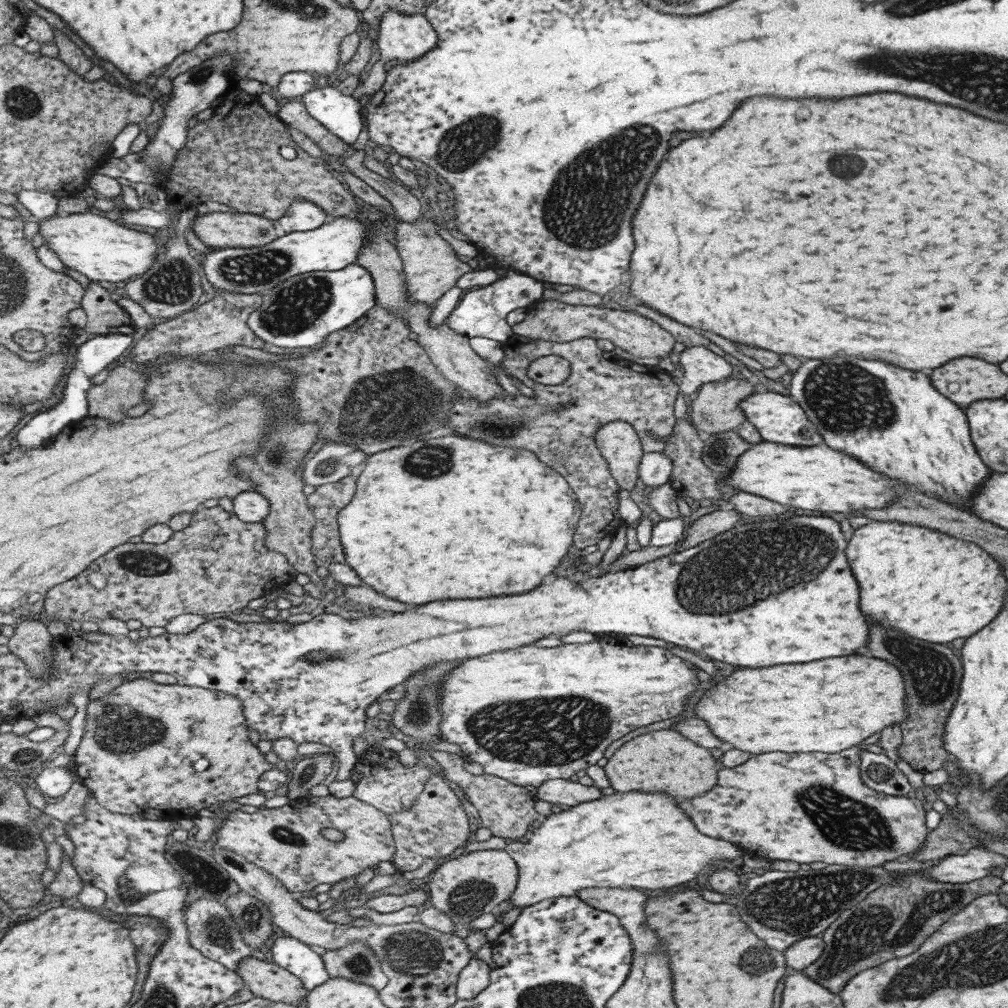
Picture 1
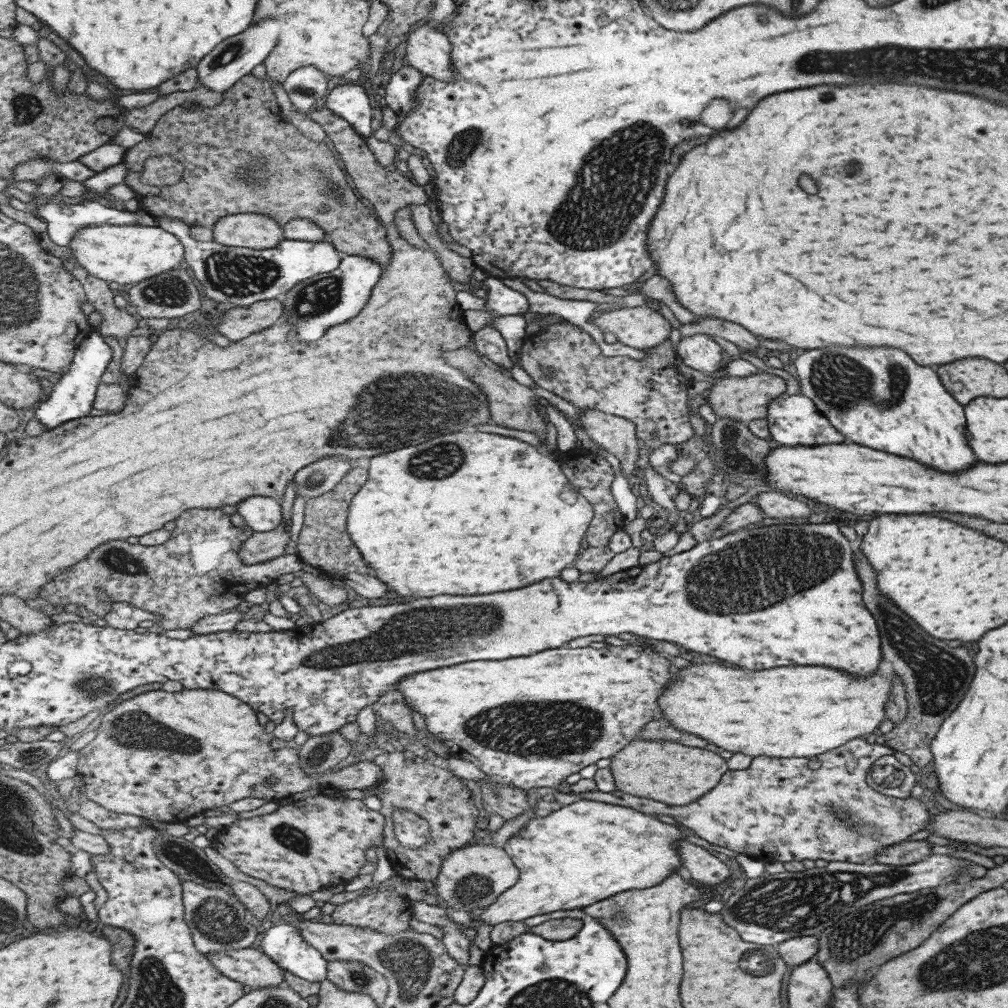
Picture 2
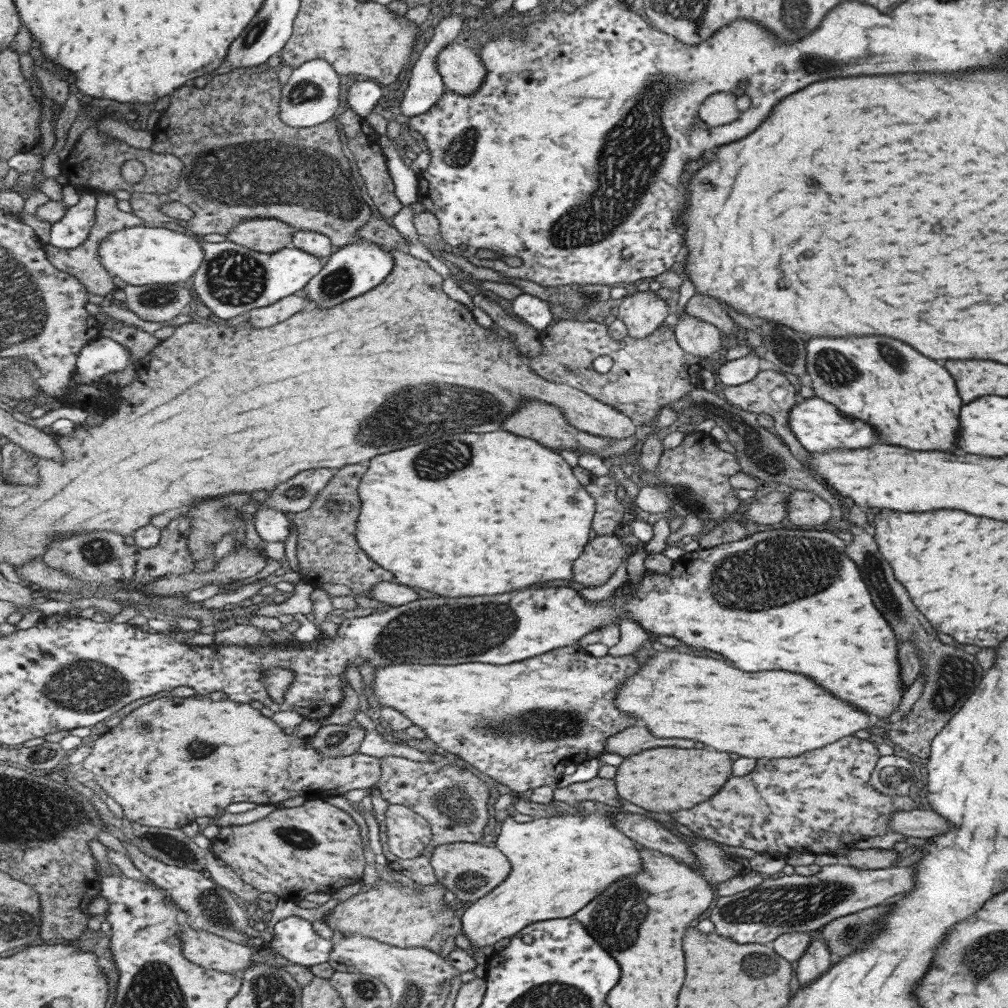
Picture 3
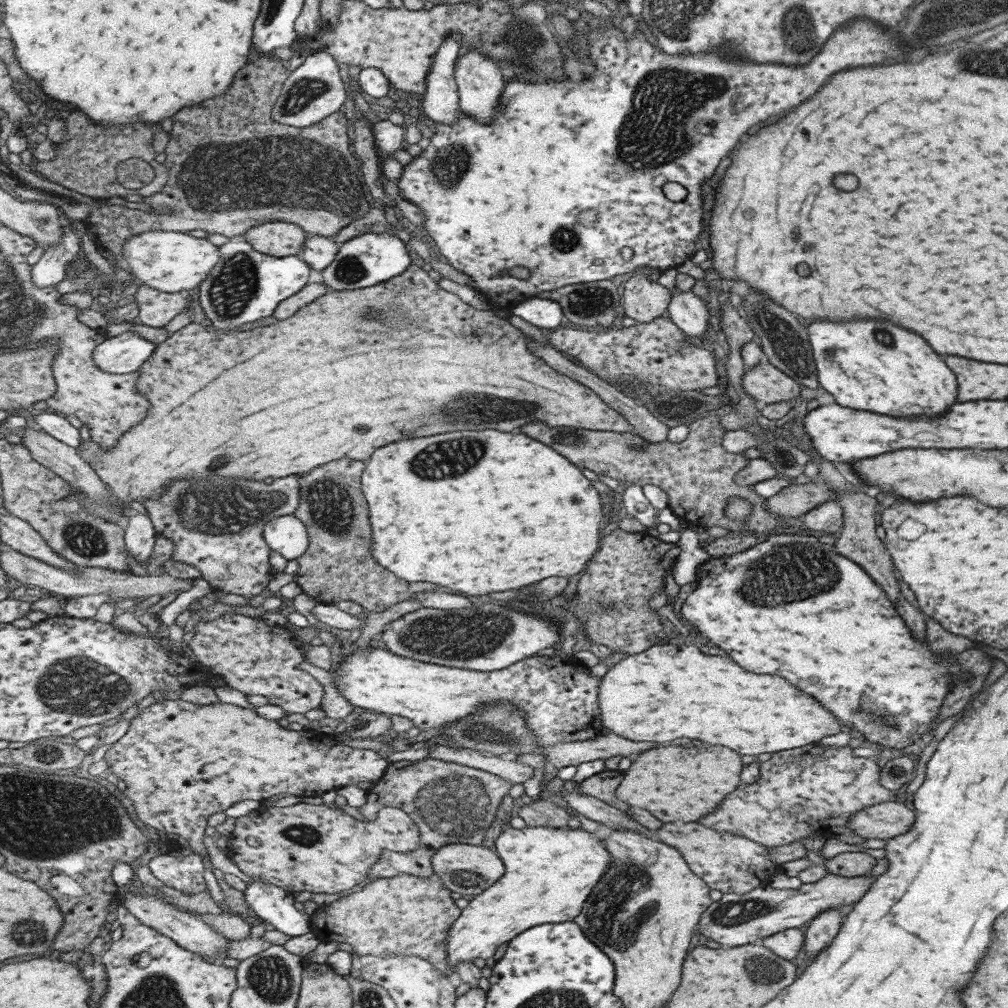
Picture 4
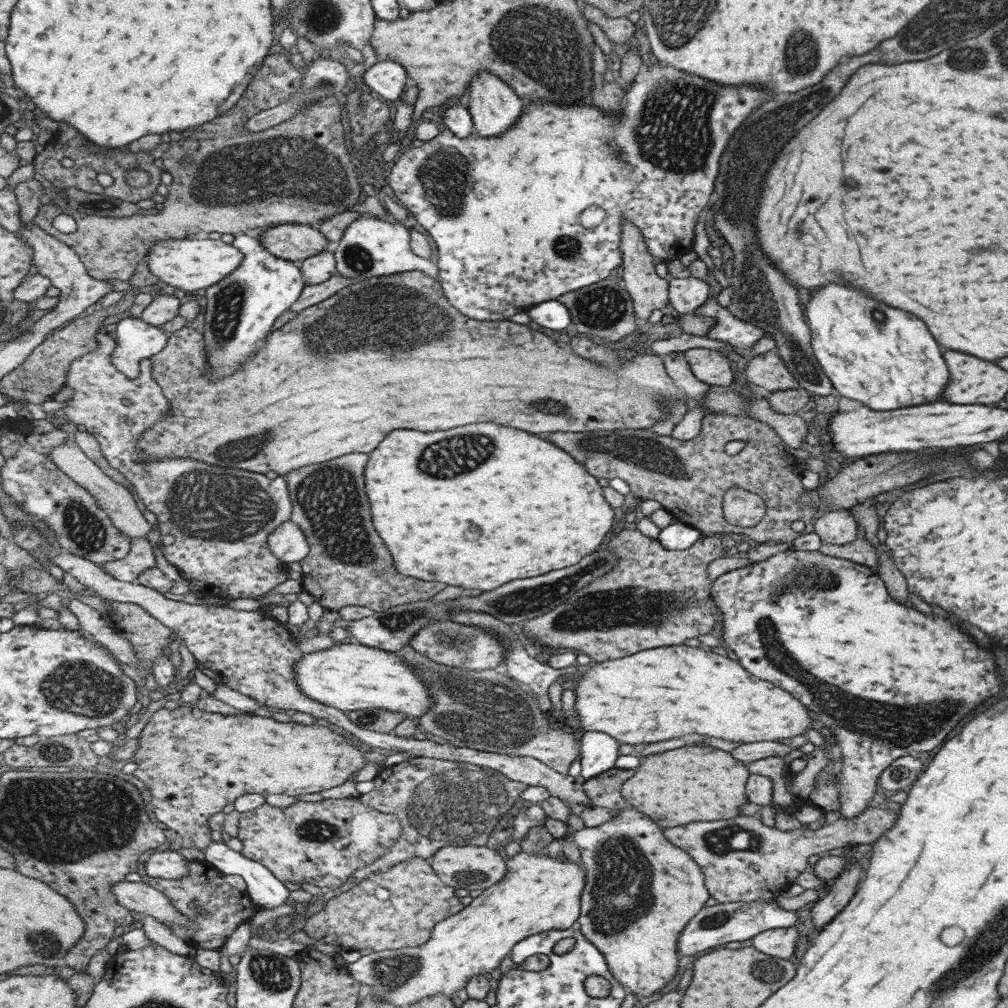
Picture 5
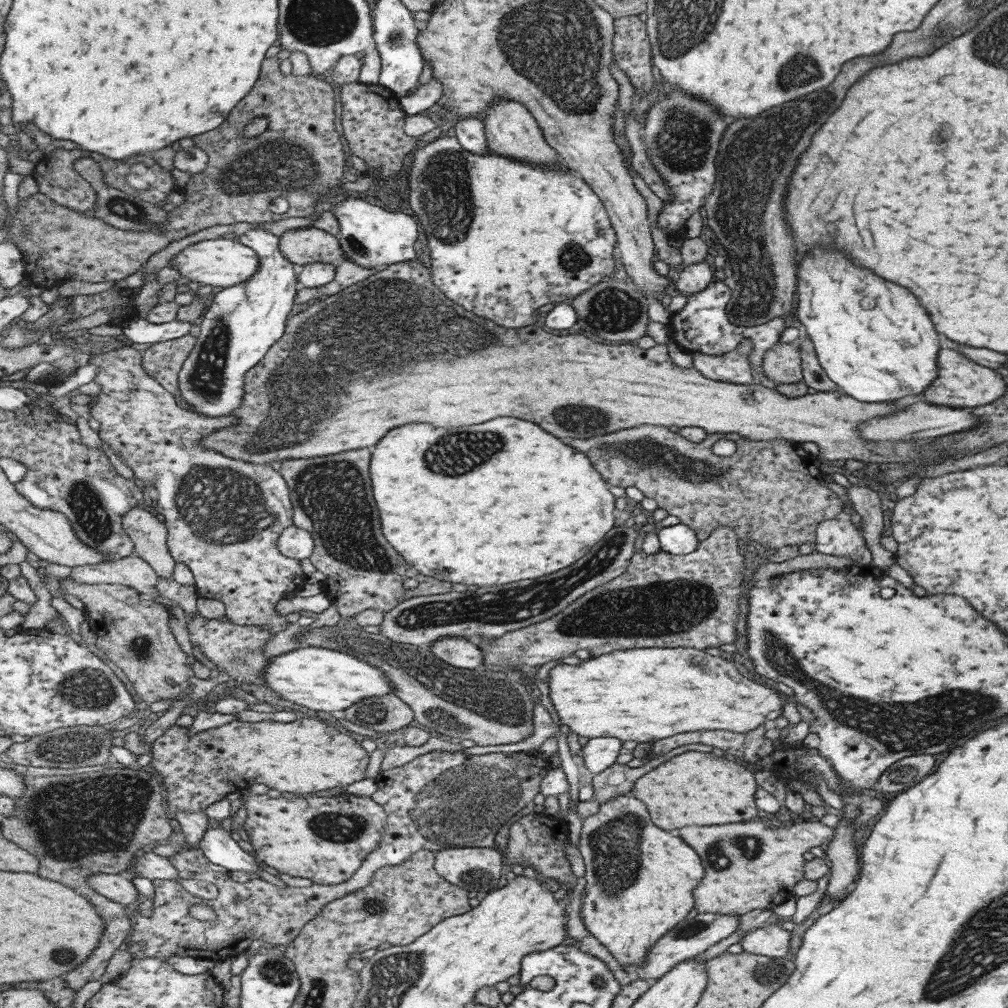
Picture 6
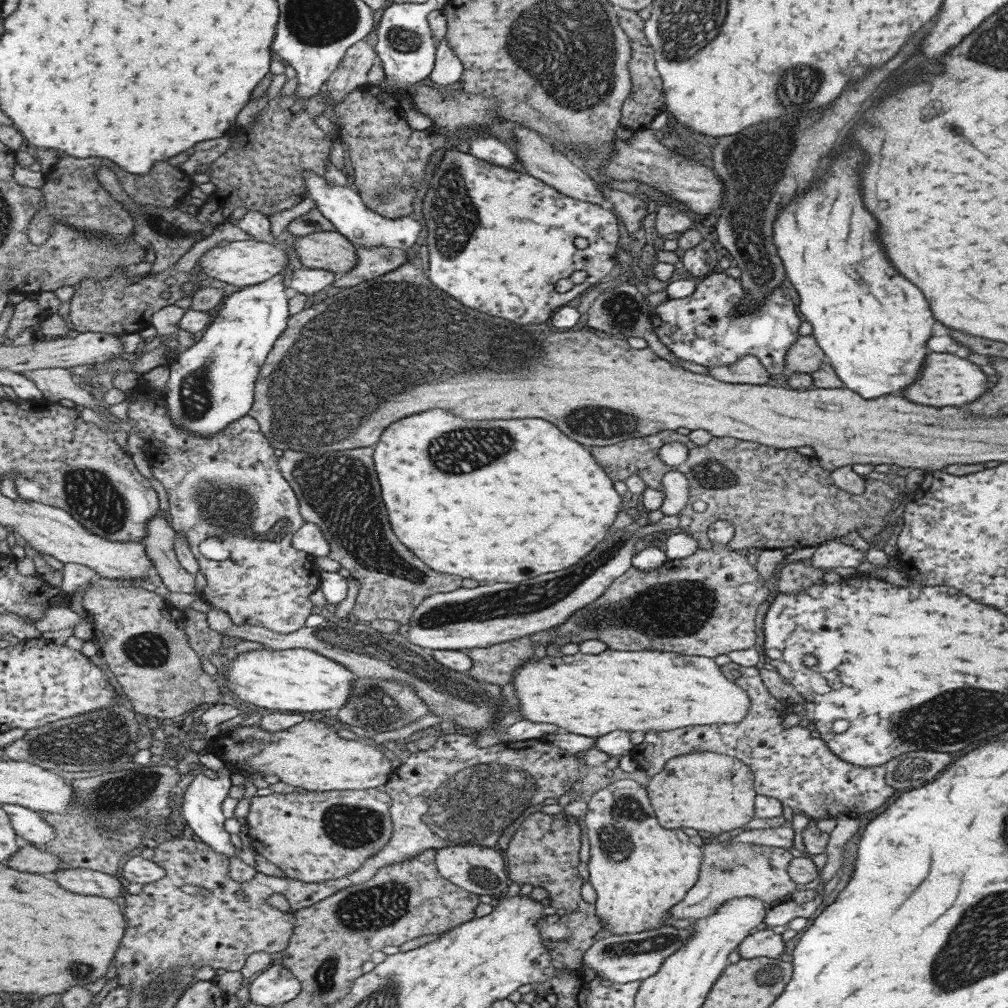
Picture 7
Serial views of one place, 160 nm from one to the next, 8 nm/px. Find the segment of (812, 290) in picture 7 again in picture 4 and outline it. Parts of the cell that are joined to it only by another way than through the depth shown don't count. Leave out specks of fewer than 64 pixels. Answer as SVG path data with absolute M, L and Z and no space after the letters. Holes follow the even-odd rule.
M885 320L857 322L813 322L806 328L814 358L819 387L835 399L835 403L862 411L877 412L893 418L902 416L937 416L943 414L957 396L953 372L937 358L937 354L917 334L897 328Z

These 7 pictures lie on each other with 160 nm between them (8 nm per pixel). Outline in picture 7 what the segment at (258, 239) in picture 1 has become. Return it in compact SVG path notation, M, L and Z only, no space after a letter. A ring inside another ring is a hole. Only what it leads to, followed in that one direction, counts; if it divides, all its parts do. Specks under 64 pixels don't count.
M335 229L312 232L292 242L304 268L347 274L360 263L359 248Z

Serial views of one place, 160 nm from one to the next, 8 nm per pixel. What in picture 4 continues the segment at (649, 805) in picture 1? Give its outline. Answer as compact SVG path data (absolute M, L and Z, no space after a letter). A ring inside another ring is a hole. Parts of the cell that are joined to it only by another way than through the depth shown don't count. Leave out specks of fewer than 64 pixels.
M538 826L523 828L509 827L494 841L497 856L501 859L504 874L485 890L469 898L468 904L460 911L460 916L449 927L446 936L446 959L454 972L459 964L473 962L473 958L486 959L493 955L495 948L508 943L514 936L528 928L543 923L561 923L574 919L582 904L597 881L609 867L610 854L606 852L594 833L578 828Z

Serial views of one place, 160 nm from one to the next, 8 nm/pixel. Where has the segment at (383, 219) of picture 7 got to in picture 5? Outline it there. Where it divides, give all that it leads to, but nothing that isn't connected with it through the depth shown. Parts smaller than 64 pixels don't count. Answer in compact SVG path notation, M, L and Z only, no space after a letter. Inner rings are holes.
M364 214L346 228L343 238L334 245L333 252L337 260L337 273L355 282L410 271L423 272L436 281L436 264L411 254L409 232L405 230L403 221L394 222L390 218L377 219L373 215Z

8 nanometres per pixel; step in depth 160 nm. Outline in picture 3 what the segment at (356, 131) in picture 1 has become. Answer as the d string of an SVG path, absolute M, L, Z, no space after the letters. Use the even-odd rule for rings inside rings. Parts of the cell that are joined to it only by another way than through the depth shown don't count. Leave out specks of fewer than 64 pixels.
M358 77L346 94L346 103L363 119L367 118L377 106L377 102L383 98L384 89L385 87L373 78Z

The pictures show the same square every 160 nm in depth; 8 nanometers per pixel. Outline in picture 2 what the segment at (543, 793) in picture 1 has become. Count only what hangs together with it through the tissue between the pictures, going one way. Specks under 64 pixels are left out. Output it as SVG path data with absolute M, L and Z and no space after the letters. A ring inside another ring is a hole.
M864 737L833 748L825 754L809 758L753 758L749 768L731 772L727 770L719 784L691 804L685 806L669 806L645 798L633 798L623 792L583 792L569 795L569 799L584 799L617 806L633 806L639 812L647 814L664 814L671 816L677 824L693 830L697 836L715 846L733 850L735 853L761 860L763 864L771 862L791 862L792 860L824 860L825 862L874 864L874 856L893 844L907 841L911 834L924 830L930 821L926 810L926 802L915 798L892 799L869 788L864 781L873 766L873 762L881 756L889 754L888 746L867 744Z

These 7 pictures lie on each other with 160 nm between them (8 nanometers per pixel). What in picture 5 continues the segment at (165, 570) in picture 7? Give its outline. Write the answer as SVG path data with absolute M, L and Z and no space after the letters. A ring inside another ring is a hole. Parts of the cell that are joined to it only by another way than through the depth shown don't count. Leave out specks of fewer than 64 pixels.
M72 442L56 446L52 450L52 461L63 471L67 472L73 480L76 480L83 488L87 488L93 496L96 496L100 507L108 512L112 521L125 535L132 539L147 539L147 534L152 527L147 518L143 516L143 507L134 492L129 491L121 484L114 482L81 448Z

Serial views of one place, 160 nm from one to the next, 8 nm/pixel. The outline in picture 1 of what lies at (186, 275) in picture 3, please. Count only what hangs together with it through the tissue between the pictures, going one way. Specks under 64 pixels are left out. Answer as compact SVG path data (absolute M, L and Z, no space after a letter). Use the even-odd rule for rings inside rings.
M97 211L62 213L39 220L39 231L44 244L58 255L65 267L80 272L91 282L105 283L111 287L124 285L145 275L164 255L159 254L155 235L126 228Z

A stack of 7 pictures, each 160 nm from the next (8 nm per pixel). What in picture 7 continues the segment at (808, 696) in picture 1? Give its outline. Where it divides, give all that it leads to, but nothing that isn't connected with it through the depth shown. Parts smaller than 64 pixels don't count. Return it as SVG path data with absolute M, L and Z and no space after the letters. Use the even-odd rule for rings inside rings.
M605 649L603 652L598 652L595 656L591 654L575 654L573 658L571 656L563 656L563 658L545 658L541 662L533 662L529 660L519 672L512 672L515 674L515 678L512 678L510 682L513 683L515 690L515 696L519 698L521 702L521 716L531 720L531 722L547 722L547 724L557 724L561 728L565 728L567 732L571 734L579 734L579 736L585 736L589 739L597 739L607 734L607 732L613 732L613 730L625 730L625 732L649 732L649 730L655 730L655 732L661 732L661 730L675 730L675 728L683 728L683 726L703 726L703 724L735 724L741 722L743 717L746 716L750 705L750 698L741 687L735 686L730 680L727 680L722 675L720 668L713 662L711 658L706 656L695 655L683 655L674 652L665 651L625 651L625 650L609 650Z

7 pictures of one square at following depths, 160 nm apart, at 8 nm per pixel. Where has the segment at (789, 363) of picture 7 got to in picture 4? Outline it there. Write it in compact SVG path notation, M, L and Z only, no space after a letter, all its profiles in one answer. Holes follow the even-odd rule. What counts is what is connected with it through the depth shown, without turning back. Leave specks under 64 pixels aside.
M766 360L745 369L741 387L761 406L794 400L800 392L799 386L792 379Z

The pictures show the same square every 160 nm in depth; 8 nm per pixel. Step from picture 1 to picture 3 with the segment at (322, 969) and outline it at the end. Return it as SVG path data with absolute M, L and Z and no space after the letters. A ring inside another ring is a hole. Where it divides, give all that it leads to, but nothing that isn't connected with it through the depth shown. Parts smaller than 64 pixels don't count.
M288 916L274 926L268 947L283 956L286 962L309 968L330 961L333 943L321 938L311 922L299 916Z

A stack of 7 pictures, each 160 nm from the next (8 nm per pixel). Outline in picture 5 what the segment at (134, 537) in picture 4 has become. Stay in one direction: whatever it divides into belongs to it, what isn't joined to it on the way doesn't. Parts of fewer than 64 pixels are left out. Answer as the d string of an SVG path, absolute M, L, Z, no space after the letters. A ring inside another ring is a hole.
M132 539L131 551L125 558L102 566L115 578L133 583L146 570L157 566L157 556L153 552L153 545L147 539Z

